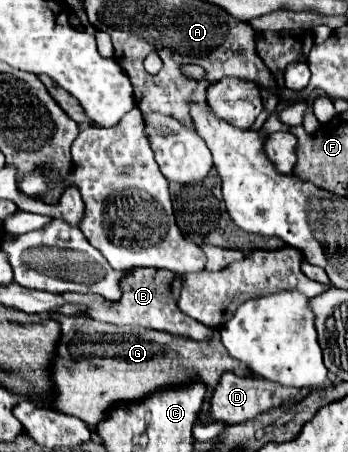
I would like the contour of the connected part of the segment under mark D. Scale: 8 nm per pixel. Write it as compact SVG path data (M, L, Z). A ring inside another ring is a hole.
M224 373L212 397L212 417L228 425L234 425L234 423L248 421L250 417L256 417L266 409L272 409L274 405L286 405L290 401L298 401L298 397L300 397L300 391L294 387L282 387L262 377L238 377L234 373Z

